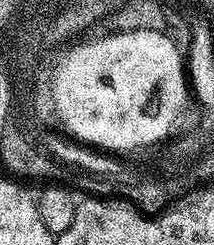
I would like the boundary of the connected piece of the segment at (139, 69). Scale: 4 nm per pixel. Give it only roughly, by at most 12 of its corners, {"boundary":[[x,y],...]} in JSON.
{"boundary":[[165,31],[65,51],[54,109],[109,153],[170,138],[183,54]]}

